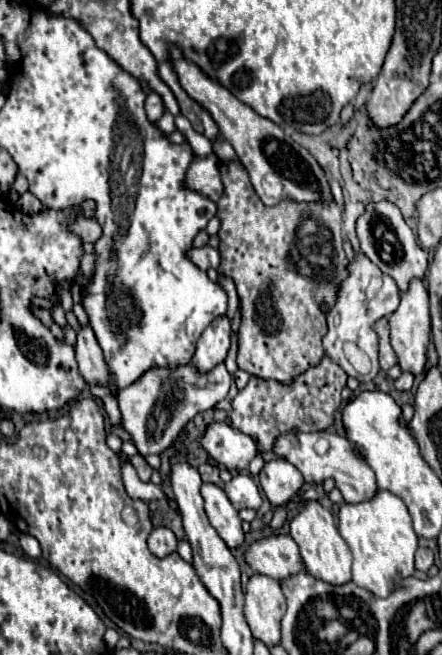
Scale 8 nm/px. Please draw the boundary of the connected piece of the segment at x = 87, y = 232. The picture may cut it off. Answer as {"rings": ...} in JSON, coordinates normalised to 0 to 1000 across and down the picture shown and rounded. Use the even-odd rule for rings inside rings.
{"rings":[[[167,334],[154,337],[154,350],[163,350],[172,359],[181,359],[195,371],[217,371],[231,362],[226,340],[213,334]]]}

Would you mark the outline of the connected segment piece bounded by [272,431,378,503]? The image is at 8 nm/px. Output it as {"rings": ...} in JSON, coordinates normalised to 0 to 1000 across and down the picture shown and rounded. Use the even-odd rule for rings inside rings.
{"rings":[[[652,658],[652,661],[638,661],[633,667],[624,667],[615,692],[647,701],[652,707],[661,707],[683,722],[688,734],[697,734],[697,737],[701,734],[729,737],[733,731],[756,731],[756,737],[769,747],[769,753],[778,756],[783,768],[810,768],[810,765],[837,762],[855,750],[851,728],[846,728],[842,716],[801,692],[792,673],[783,667],[756,664],[747,658],[719,658],[719,661]],[[710,679],[742,679],[742,685],[733,692],[719,692],[710,685]]]}

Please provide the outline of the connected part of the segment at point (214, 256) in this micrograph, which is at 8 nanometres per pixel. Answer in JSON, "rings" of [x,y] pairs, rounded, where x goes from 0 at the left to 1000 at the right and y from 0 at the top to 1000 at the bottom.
{"rings":[[[462,374],[462,377],[434,377],[434,380],[425,380],[425,395],[443,405],[443,408],[452,408],[452,411],[462,411],[462,414],[471,414],[471,411],[489,411],[493,408],[493,402],[498,402],[498,389],[493,389],[493,383],[489,380],[480,380],[480,377],[471,377],[471,374]]]}

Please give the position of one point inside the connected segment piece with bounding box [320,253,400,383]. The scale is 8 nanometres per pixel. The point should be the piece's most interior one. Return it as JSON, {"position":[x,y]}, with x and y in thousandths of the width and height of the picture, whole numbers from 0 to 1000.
{"position":[830,449]}

